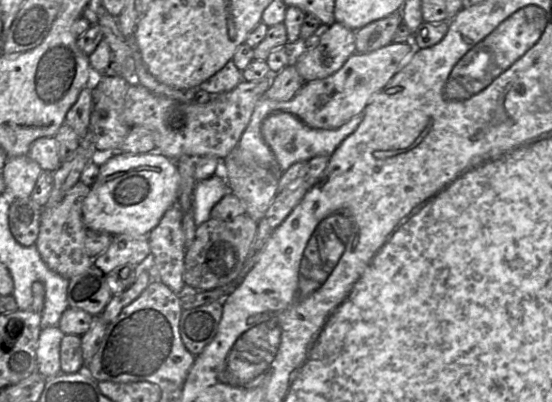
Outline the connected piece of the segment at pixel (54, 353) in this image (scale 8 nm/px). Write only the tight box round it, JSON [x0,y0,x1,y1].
[36,326,63,378]

